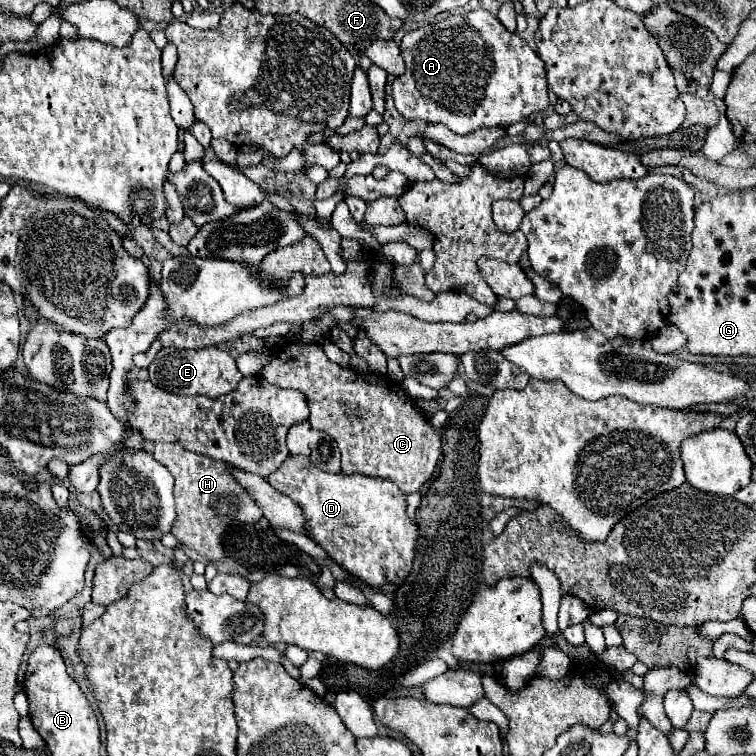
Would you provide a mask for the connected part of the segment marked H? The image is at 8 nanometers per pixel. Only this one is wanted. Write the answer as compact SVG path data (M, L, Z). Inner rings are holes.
M155 442L155 460L161 462L175 478L175 504L177 504L177 522L171 534L189 550L199 552L211 562L227 556L223 548L223 534L231 524L255 524L263 518L261 510L255 506L255 500L235 482L231 476L233 466L221 460L211 460L209 456L201 456L181 448L171 442Z

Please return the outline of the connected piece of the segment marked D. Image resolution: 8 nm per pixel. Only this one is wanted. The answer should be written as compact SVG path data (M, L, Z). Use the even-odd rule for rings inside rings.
M289 456L267 480L275 490L289 496L295 504L301 506L305 522L307 522L305 524L307 536L317 546L321 546L327 552L327 556L333 562L337 562L341 568L359 576L371 586L383 586L385 582L393 582L393 580L403 582L409 576L413 558L415 558L419 528L407 518L405 494L395 484L391 484L389 480L369 478L363 474L351 474L351 476L329 474L309 464L309 460L303 456Z

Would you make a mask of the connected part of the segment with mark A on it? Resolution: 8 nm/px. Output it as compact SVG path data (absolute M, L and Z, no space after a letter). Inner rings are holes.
M483 8L411 30L399 46L407 70L393 82L393 102L405 120L441 122L455 134L469 134L479 128L507 128L525 118L533 118L549 106L545 64L541 64L537 52L521 36L505 30L503 24Z

